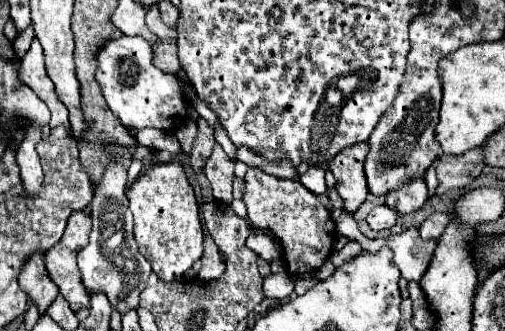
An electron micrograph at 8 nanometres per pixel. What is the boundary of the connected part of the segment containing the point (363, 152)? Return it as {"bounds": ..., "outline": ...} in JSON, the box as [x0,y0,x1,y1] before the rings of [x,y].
{"bounds":[329,142,369,214],"outline":[[[361,142],[359,146],[349,146],[347,150],[341,150],[329,162],[329,168],[337,180],[335,188],[345,200],[345,210],[349,214],[355,214],[369,192],[367,178],[363,174],[363,158],[367,158],[367,150],[367,142]]]}

